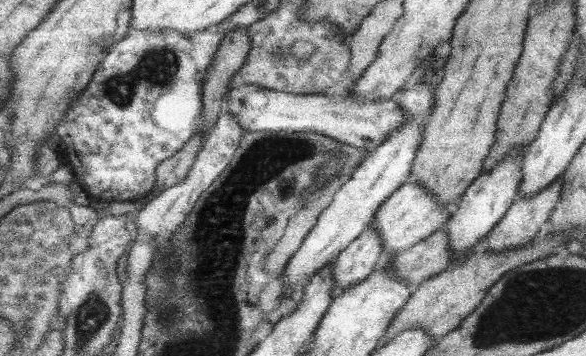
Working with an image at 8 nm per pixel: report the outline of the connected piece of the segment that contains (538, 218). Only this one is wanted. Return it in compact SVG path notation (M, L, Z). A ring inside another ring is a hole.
M558 177L550 185L543 187L536 195L516 198L504 212L500 221L498 221L485 236L485 251L506 251L507 249L515 249L515 247L520 247L536 239L543 231L545 221L548 219L549 213L557 202L560 195L560 186L562 185L560 185Z

